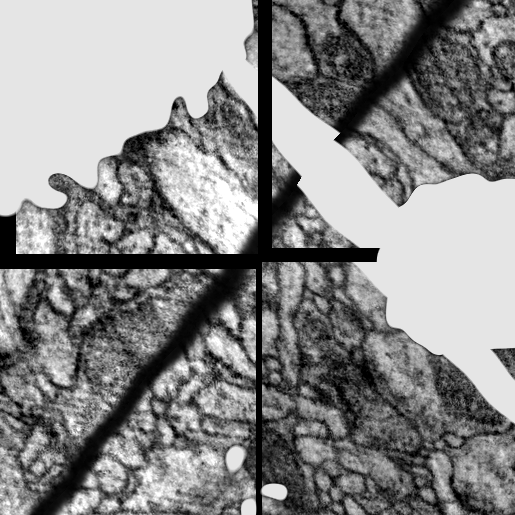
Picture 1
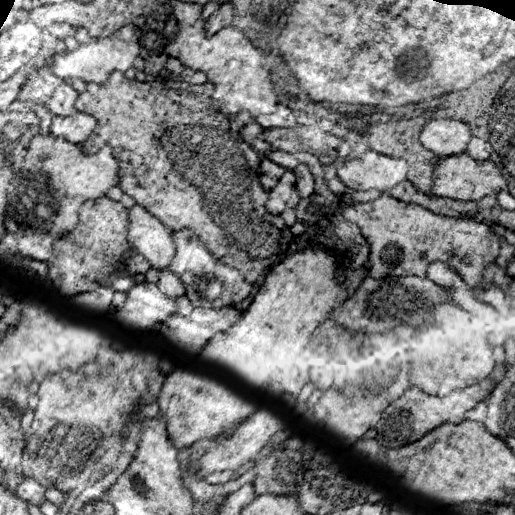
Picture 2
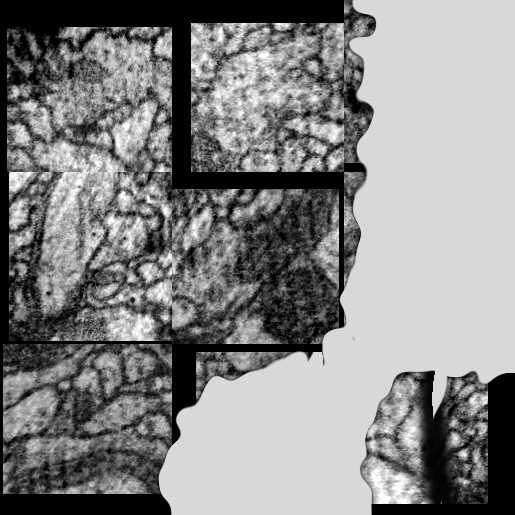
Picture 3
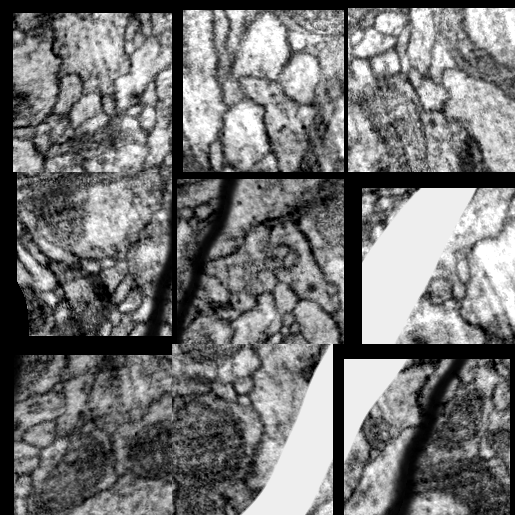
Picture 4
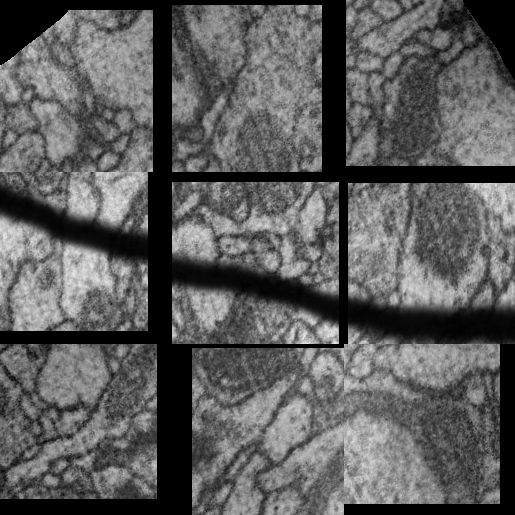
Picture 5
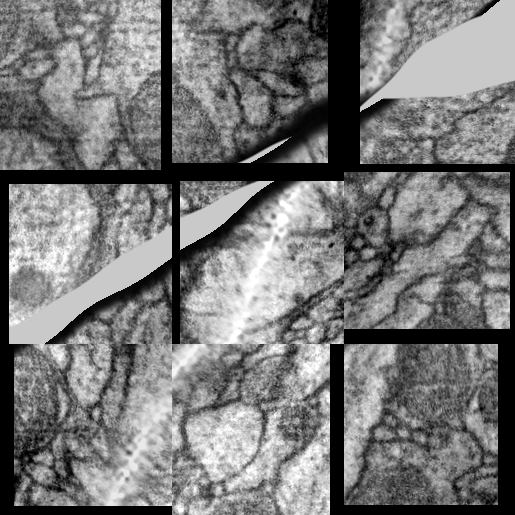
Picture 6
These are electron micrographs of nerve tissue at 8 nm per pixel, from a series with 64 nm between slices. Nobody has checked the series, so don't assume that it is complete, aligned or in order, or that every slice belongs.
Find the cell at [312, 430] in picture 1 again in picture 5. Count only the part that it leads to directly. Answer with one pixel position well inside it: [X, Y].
[359, 116]

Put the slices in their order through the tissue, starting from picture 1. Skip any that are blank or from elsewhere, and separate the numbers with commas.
1, 6, 2, 4, 5, 3

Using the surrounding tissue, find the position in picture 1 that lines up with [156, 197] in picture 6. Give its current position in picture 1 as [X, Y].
[92, 303]

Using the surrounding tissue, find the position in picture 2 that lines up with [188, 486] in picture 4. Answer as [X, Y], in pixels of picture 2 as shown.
[299, 478]

